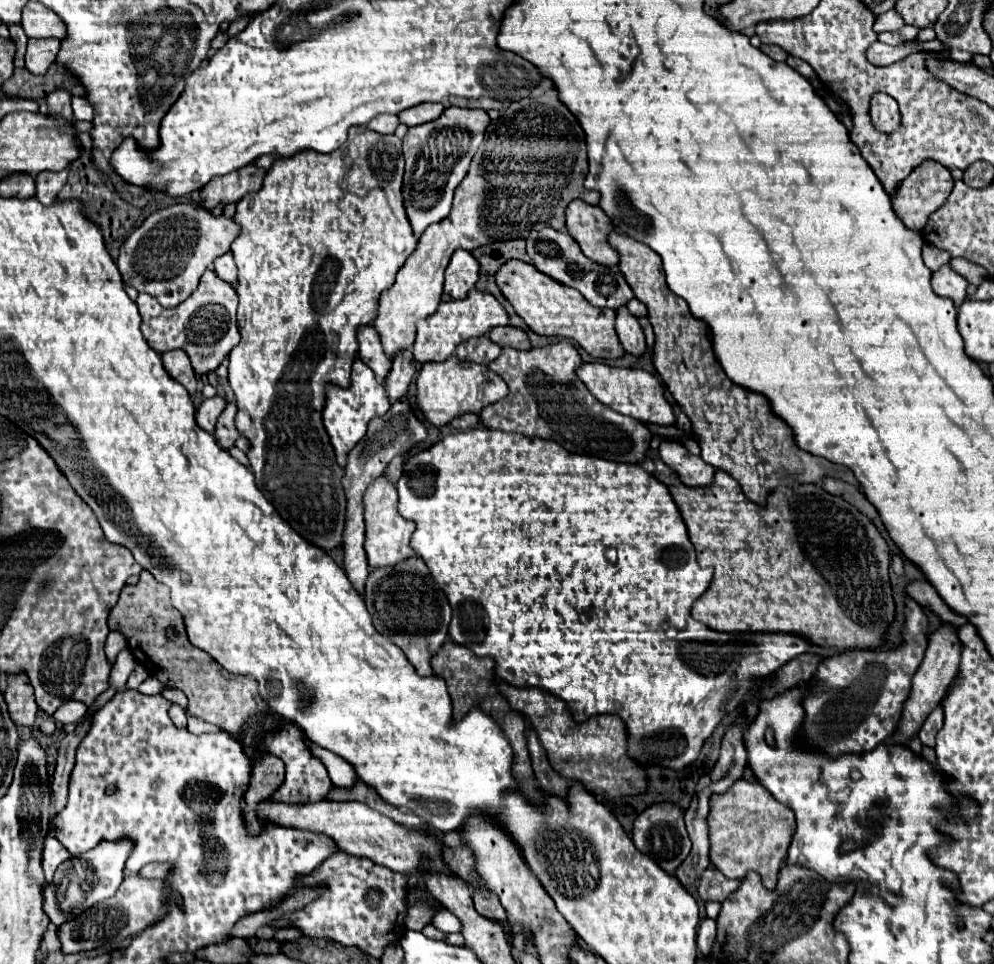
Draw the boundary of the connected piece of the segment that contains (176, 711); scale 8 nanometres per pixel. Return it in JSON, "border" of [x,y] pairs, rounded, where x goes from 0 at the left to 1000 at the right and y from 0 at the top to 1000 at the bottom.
{"border":[[[173,730],[173,734],[171,734],[169,741],[171,741],[175,753],[179,753],[179,755],[187,753],[187,739],[185,739],[185,734],[181,734],[179,730]]]}

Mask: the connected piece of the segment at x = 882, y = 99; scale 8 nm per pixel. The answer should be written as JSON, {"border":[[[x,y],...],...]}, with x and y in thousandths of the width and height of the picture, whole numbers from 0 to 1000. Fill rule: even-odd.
{"border":[[[883,95],[875,102],[875,122],[877,131],[891,139],[903,135],[903,131],[907,129],[903,108],[899,106],[899,102],[895,102],[895,98],[889,95]]]}

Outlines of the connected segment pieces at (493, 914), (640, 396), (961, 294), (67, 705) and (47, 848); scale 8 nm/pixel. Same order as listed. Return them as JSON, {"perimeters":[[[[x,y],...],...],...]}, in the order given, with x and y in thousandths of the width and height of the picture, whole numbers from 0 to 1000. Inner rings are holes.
{"perimeters":[[[[477,923],[477,940],[481,944],[481,948],[493,952],[493,954],[501,954],[501,956],[509,956],[509,948],[505,944],[505,940],[501,938],[501,932],[489,925],[481,925]]],[[[588,376],[579,384],[581,392],[588,396],[588,400],[596,407],[600,415],[604,415],[608,421],[630,429],[634,434],[640,434],[644,438],[654,438],[662,442],[678,440],[678,429],[674,417],[668,413],[666,398],[660,390],[656,390],[650,384],[638,384],[638,382],[620,382],[606,376]]],[[[948,276],[938,284],[938,301],[944,307],[956,309],[962,320],[968,317],[972,309],[972,299],[974,299],[974,293],[966,284],[962,284],[956,276]]],[[[70,726],[70,728],[64,728],[54,739],[54,747],[60,751],[70,751],[70,749],[78,749],[82,743],[87,743],[87,739],[89,739],[89,732],[85,728]]],[[[48,867],[48,869],[46,869],[46,876],[44,876],[44,884],[42,884],[42,898],[44,898],[46,913],[54,911],[54,902],[56,902],[58,896],[62,896],[66,890],[70,890],[70,884],[58,873],[58,869]]]]}

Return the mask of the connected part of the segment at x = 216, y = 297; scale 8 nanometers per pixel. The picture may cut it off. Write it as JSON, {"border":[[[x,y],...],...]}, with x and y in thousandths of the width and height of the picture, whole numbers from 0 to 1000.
{"border":[[[205,282],[199,301],[177,320],[163,320],[155,311],[155,307],[149,305],[141,305],[137,315],[143,328],[141,342],[149,359],[159,367],[183,361],[185,365],[189,365],[197,388],[215,386],[225,376],[229,365],[241,355],[241,342],[237,334],[239,305],[229,293],[221,290],[215,282]]]}

